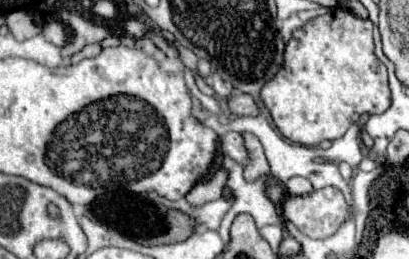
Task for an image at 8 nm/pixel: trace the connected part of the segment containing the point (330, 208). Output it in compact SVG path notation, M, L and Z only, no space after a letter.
M325 187L303 197L287 195L283 201L283 215L301 233L313 239L333 235L347 217L347 203L335 187Z

